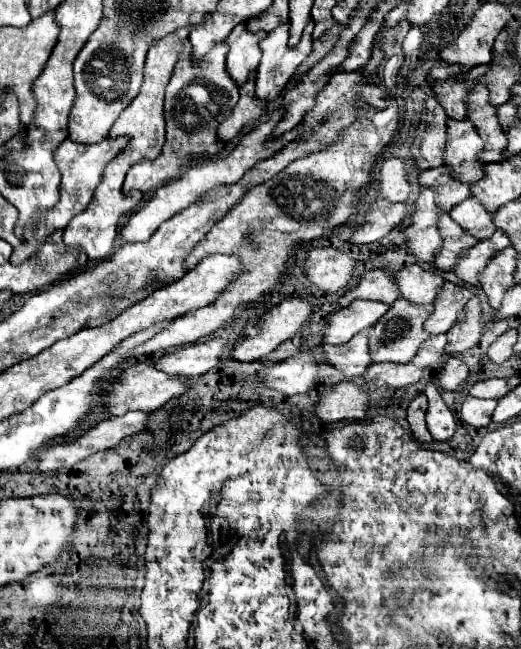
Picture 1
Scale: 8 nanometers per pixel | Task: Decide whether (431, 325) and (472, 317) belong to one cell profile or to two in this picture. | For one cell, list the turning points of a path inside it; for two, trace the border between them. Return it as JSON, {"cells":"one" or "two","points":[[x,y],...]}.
{"cells":"two","points":[[446,334],[452,328],[452,325],[456,324],[464,307],[474,296]]}

